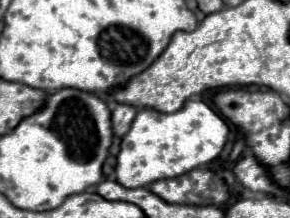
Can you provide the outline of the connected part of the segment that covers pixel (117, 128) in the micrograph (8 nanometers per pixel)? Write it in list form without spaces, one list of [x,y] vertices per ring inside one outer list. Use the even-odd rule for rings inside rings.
[[[117,103],[113,107],[113,113],[111,113],[111,121],[113,121],[113,131],[117,137],[123,137],[129,129],[131,129],[131,123],[137,115],[137,109],[133,105],[125,105],[125,103]]]

